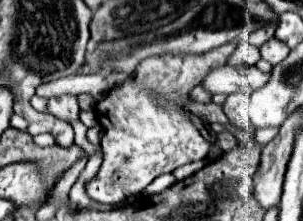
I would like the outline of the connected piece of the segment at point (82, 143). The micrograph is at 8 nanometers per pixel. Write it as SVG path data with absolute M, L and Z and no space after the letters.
M80 121L71 123L75 137L74 143L81 147L89 156L97 153L100 150L100 145L93 145L86 139L86 132L88 128Z

